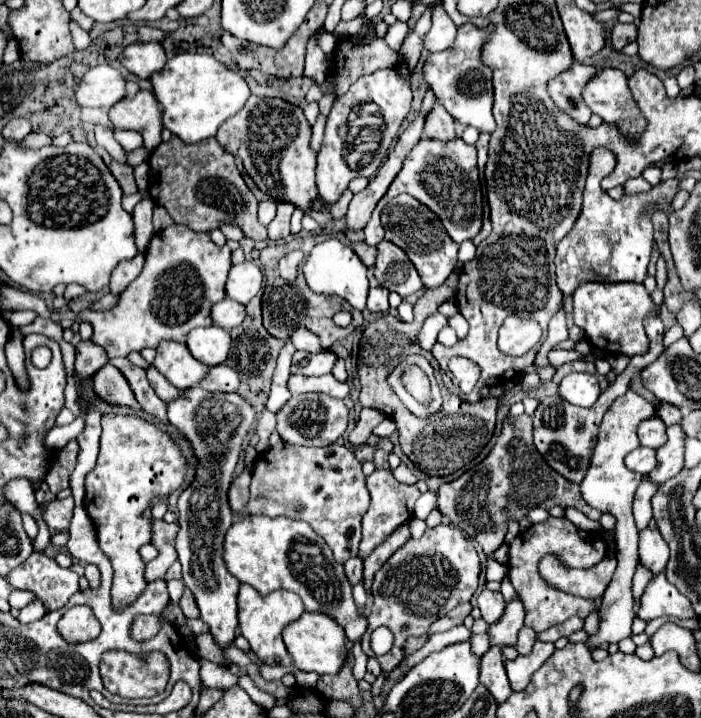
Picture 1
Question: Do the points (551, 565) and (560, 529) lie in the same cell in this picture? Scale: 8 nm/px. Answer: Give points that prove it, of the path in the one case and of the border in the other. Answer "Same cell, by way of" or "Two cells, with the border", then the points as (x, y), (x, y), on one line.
Two cells, with the border (577, 596), (550, 587), (550, 584), (542, 579), (538, 569), (539, 562), (545, 554), (555, 553), (571, 568), (592, 568)

